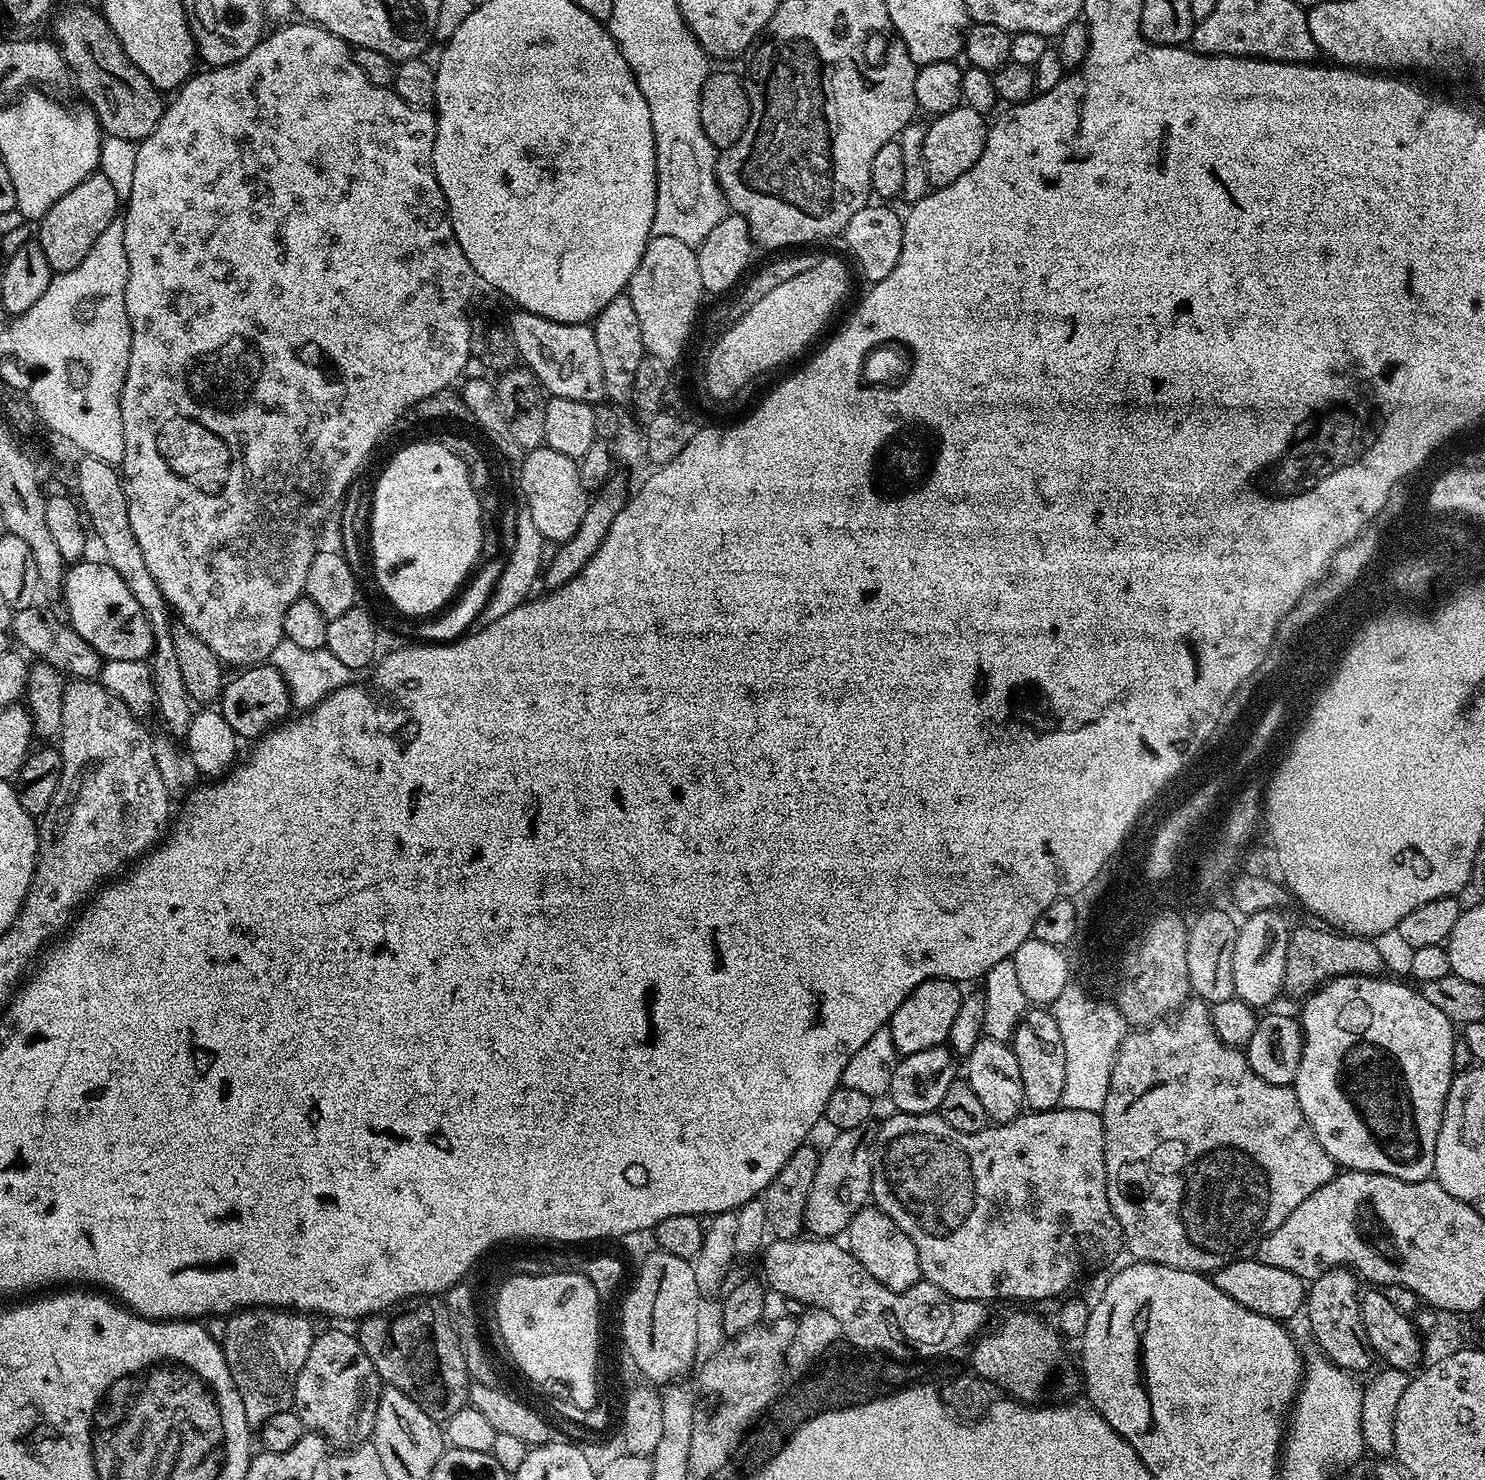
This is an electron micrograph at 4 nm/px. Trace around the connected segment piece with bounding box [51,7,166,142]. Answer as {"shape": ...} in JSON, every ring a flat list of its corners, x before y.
{"shape":[[92,8,62,9,52,24,54,43,60,47,71,79,74,84,76,80,85,102,89,104,85,105,99,120,101,129,114,138,126,138,133,142,145,140,162,118,165,97,159,88,152,85,150,78,146,78,146,74,130,62,114,30,110,30,101,13]]}

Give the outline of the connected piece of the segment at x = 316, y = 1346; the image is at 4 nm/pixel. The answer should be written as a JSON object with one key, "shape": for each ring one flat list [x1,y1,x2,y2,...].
{"shape":[[332,1328,313,1339,310,1354,296,1375,294,1410,305,1429,324,1437,329,1445,351,1450,363,1444,374,1430,374,1418,382,1391,382,1381,374,1362,362,1350,359,1339,340,1328]]}

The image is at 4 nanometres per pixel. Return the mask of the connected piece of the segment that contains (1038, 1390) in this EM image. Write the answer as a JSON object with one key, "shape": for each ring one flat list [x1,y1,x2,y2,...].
{"shape":[[1012,1312,1009,1314,1008,1317,1005,1318,1004,1321,1001,1322,1000,1325,997,1326,997,1328,992,1329,991,1328,992,1327,989,1327,987,1331,985,1331,983,1335,981,1335,979,1339,977,1339,975,1343,971,1345,971,1348,972,1347,973,1348,972,1348,972,1364,970,1364,970,1368,971,1371,977,1373,981,1381,988,1383,989,1380,990,1383,997,1384,997,1386,1000,1387,1002,1391,1004,1391,1001,1393,1007,1394,1009,1397,1011,1397,1011,1399,1029,1406,1036,1406,1039,1405,1041,1402,1068,1402,1071,1401,1073,1397,1075,1397,1072,1395,1074,1395,1076,1391,1078,1393,1081,1391,1082,1388,1081,1373,1078,1371,1077,1365,1074,1363,1074,1360,1073,1360,1074,1365,1072,1365,1072,1360,1070,1357,1068,1357,1067,1350,1064,1349,1065,1341,1062,1339,1058,1331,1057,1325,1055,1323,1047,1324,1047,1322,1044,1321,1042,1317,1035,1316,1035,1314,1032,1312]]}

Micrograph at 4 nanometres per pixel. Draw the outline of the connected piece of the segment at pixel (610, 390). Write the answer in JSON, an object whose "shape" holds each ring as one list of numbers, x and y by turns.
{"shape":[[627,294,610,298,606,306,596,315,591,325,594,339,598,344,599,360,602,361,602,382,605,397,613,405,621,406,637,391,636,375,638,366,646,359,642,330,638,326,638,313,634,310,634,302,630,302]]}

